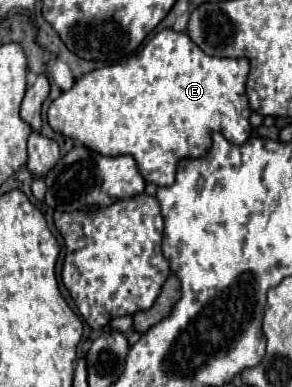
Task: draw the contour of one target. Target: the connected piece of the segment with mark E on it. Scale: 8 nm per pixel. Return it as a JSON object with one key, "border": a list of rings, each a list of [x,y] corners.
{"border":[[[172,29],[158,31],[128,59],[94,69],[76,79],[72,89],[62,91],[48,109],[52,129],[70,139],[80,139],[82,145],[100,155],[132,155],[144,177],[154,185],[172,185],[180,157],[200,157],[210,149],[210,135],[220,131],[228,141],[242,145],[250,137],[250,105],[246,97],[246,59],[222,59],[206,55],[190,41],[186,33]]]}

